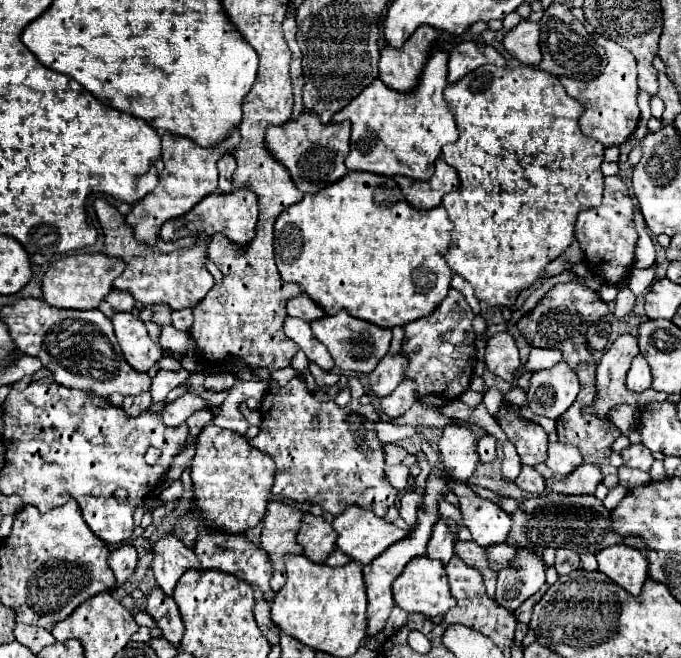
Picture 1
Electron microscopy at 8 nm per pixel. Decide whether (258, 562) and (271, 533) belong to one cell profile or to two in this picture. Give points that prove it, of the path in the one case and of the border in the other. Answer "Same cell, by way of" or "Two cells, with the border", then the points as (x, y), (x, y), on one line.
Two cells, with the border (260, 547), (268, 554), (272, 565), (270, 586), (274, 594)

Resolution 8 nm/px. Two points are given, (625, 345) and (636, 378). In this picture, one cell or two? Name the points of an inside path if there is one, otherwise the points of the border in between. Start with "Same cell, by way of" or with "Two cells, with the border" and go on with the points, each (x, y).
Two cells, with the border (640, 355), (634, 358), (626, 374), (626, 388), (635, 393), (643, 393), (651, 387)

